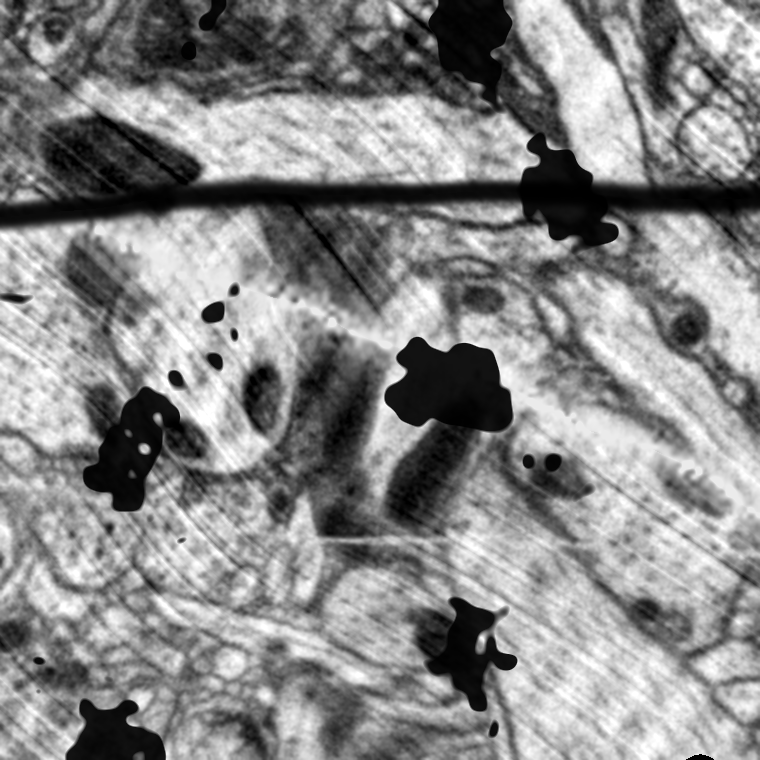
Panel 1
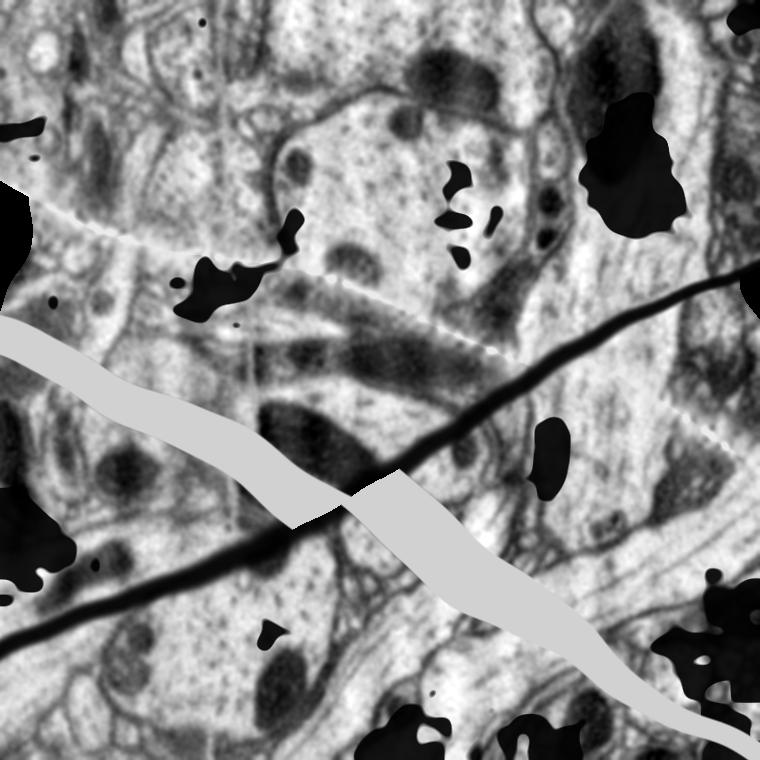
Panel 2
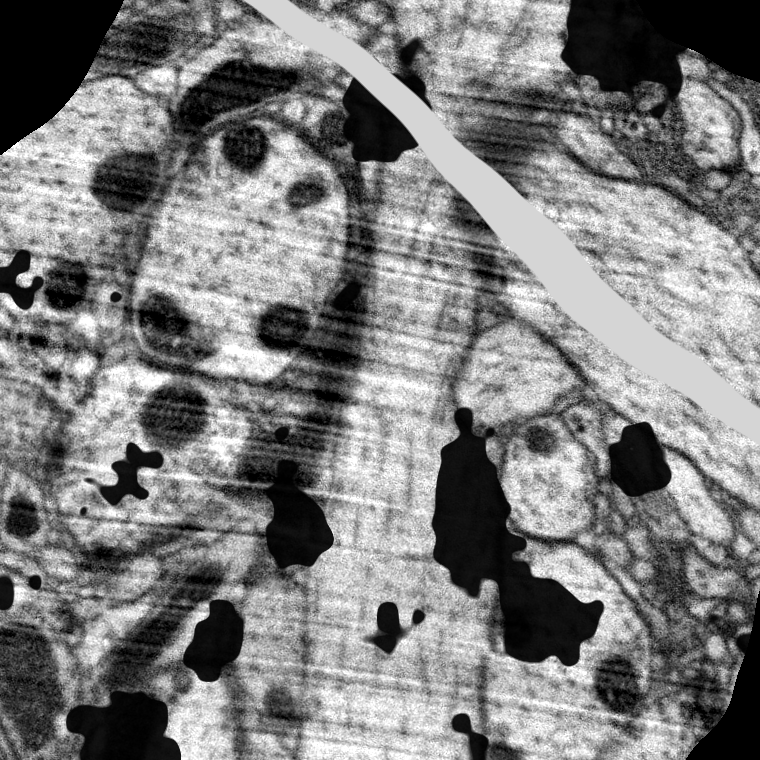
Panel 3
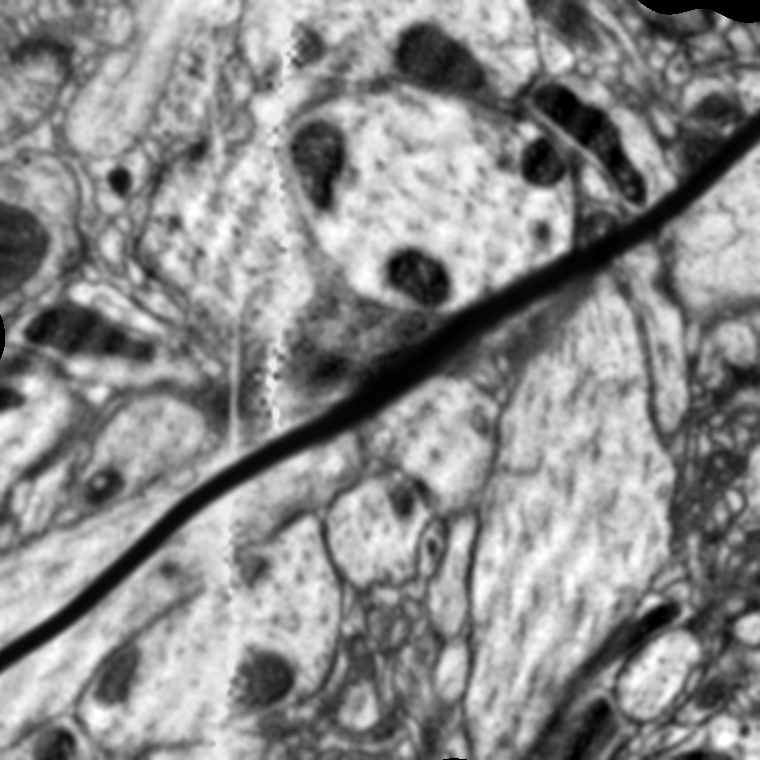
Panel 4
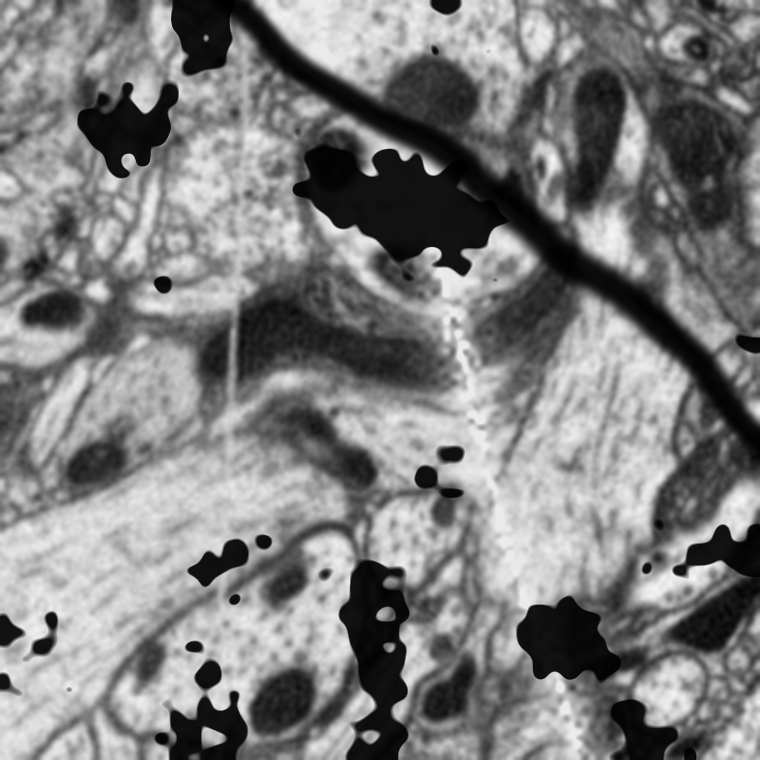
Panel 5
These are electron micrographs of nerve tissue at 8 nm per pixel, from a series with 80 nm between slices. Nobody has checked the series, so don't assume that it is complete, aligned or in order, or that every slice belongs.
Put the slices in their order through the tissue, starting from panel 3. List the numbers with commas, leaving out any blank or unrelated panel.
3, 4, 5, 1, 2

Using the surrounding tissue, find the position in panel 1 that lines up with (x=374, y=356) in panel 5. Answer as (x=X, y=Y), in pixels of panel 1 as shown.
(x=344, y=417)

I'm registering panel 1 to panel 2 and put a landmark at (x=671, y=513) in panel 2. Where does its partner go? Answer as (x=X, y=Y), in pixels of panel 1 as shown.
(x=549, y=122)

